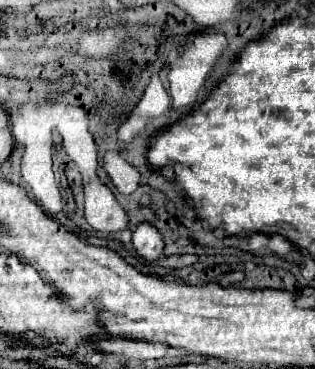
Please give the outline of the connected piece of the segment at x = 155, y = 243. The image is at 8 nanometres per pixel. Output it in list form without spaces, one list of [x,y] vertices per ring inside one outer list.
[[[141,223],[135,227],[133,231],[133,237],[131,237],[131,243],[135,247],[135,251],[147,259],[147,261],[155,261],[157,257],[163,255],[163,237],[161,233],[149,225],[149,223]]]

